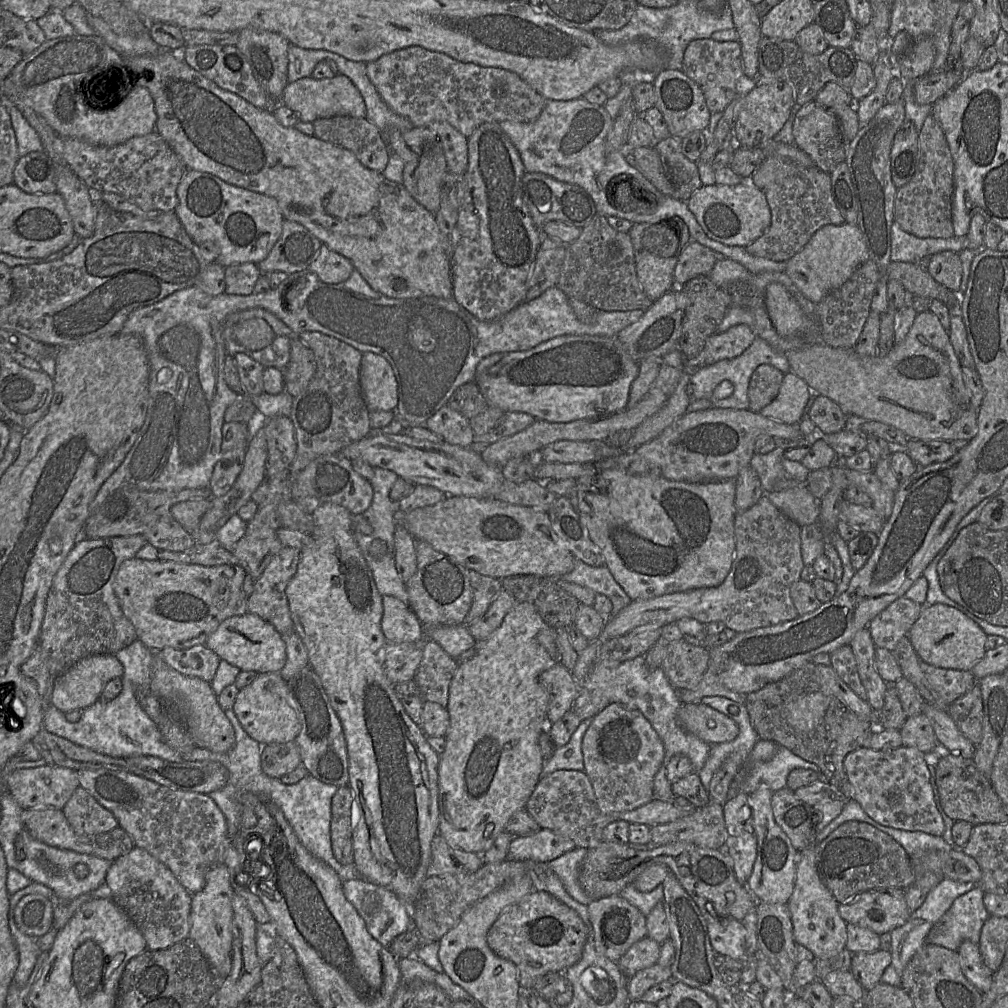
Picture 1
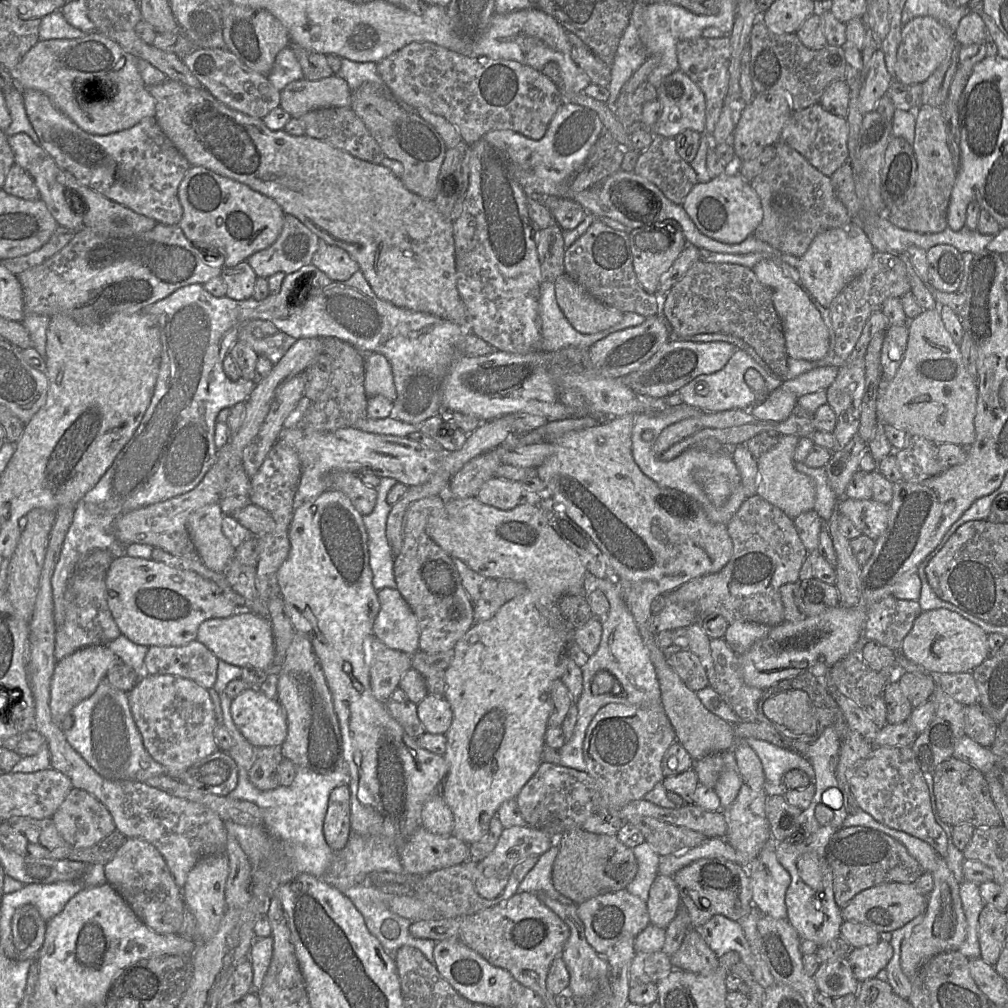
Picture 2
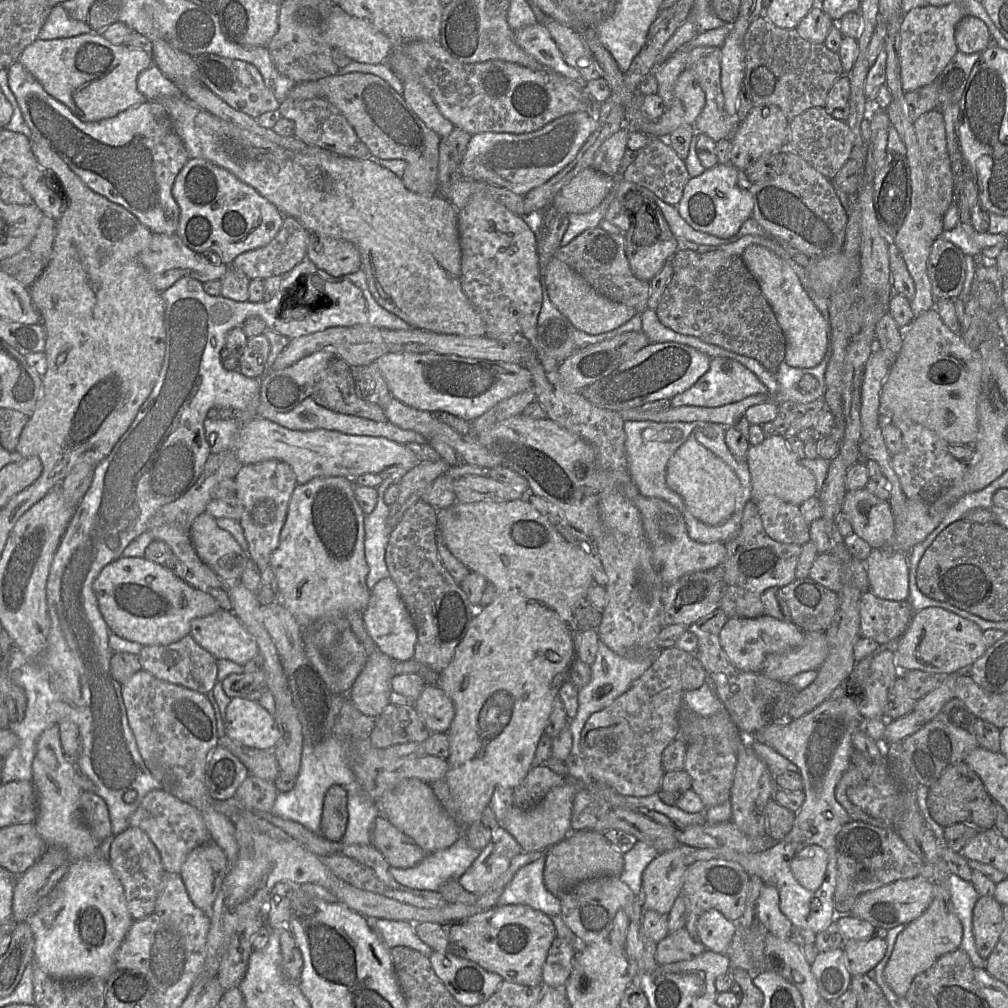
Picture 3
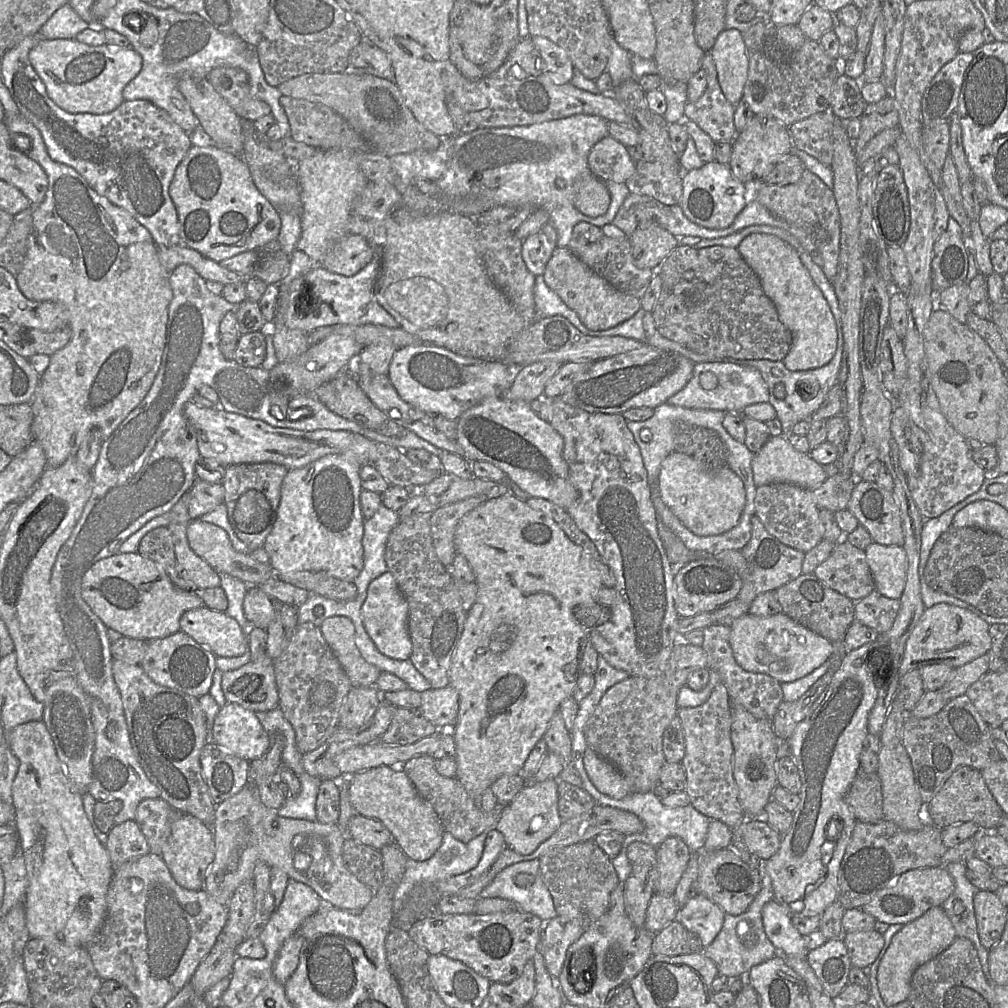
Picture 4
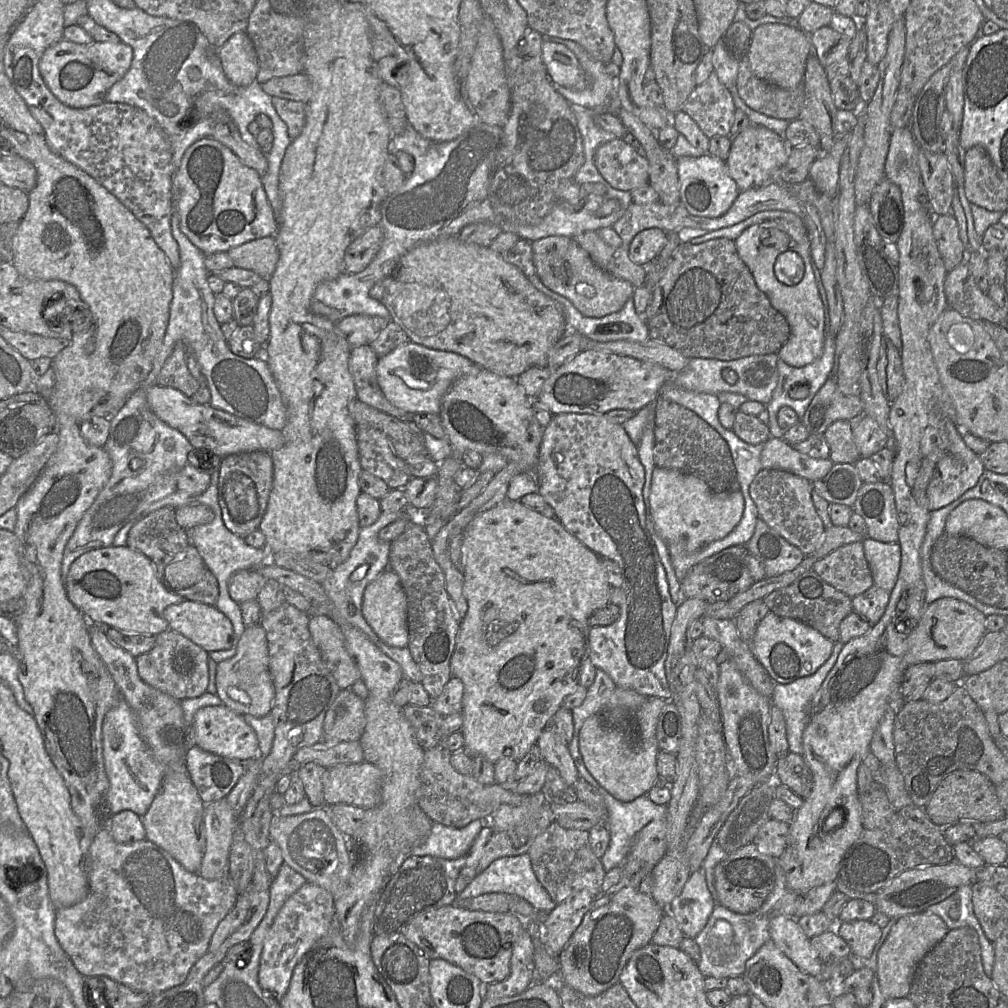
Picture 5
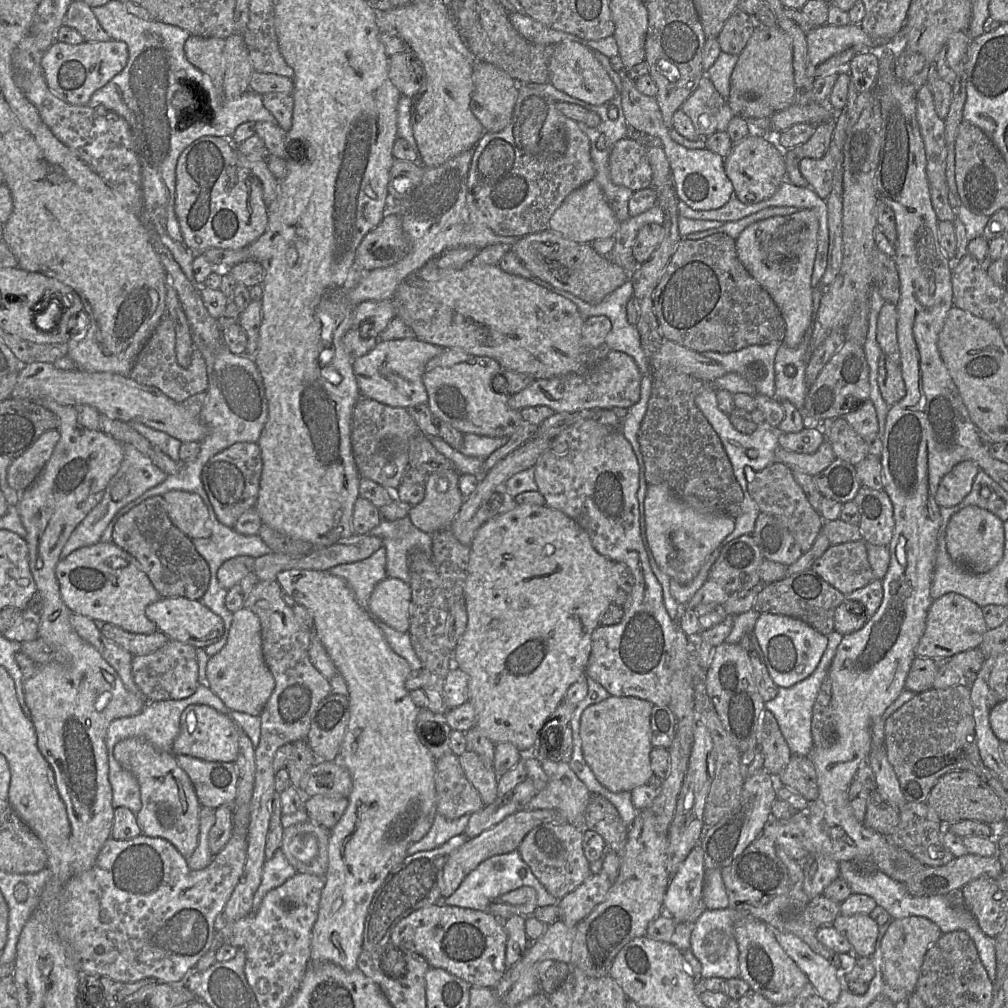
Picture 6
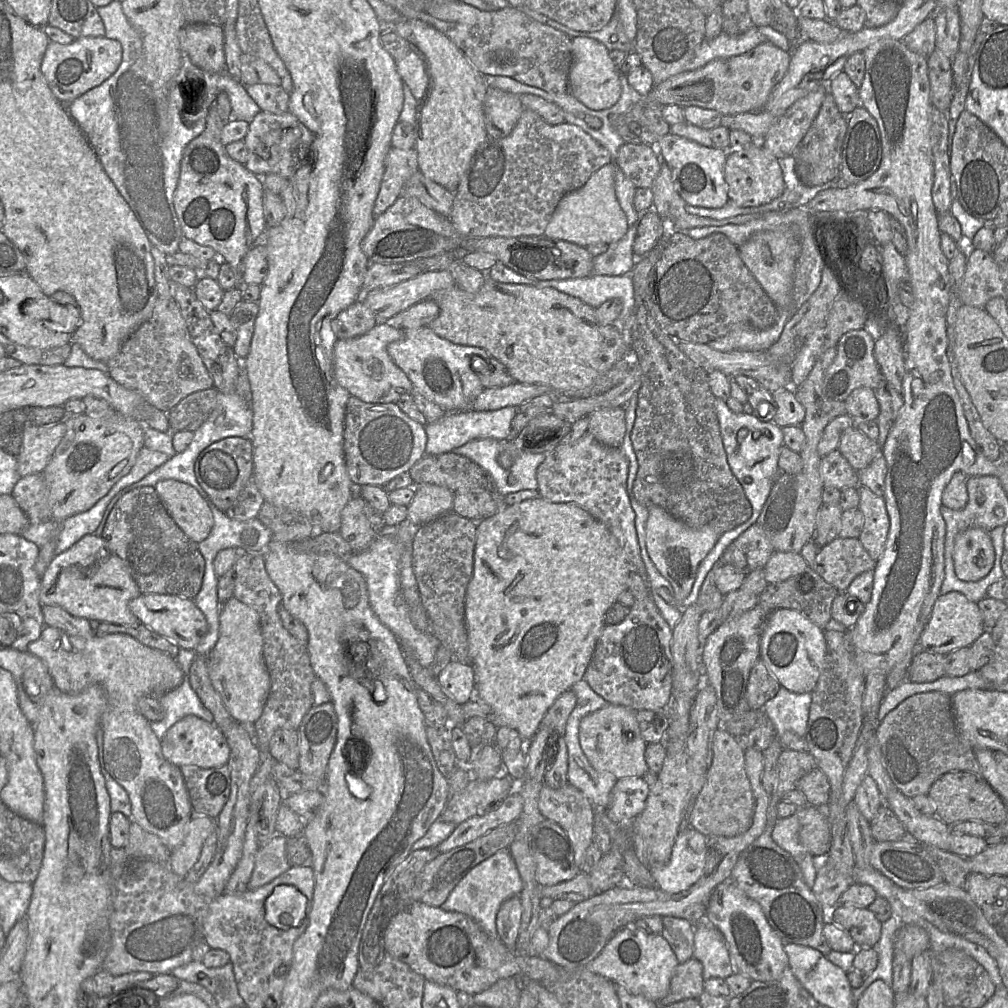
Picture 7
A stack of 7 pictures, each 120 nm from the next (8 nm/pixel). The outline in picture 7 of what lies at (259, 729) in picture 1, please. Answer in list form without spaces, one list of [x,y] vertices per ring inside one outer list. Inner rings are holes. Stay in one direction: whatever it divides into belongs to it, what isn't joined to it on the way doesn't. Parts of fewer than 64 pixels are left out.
[[[188,715],[176,722],[160,740],[164,757],[173,765],[195,765],[211,768],[227,764],[230,748],[223,731],[213,722],[207,722],[197,716]]]

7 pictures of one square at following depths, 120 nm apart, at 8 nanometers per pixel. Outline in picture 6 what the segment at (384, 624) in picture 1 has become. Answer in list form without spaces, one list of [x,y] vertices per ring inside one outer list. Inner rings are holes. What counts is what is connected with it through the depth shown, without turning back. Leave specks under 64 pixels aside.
[[[387,577],[379,582],[369,599],[370,612],[399,632],[408,632],[411,589],[397,578]]]

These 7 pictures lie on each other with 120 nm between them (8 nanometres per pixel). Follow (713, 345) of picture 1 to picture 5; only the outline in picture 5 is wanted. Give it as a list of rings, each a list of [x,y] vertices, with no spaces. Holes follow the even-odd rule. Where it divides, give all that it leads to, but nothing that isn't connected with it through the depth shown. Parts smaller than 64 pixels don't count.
[[[586,349],[553,369],[534,400],[553,415],[562,413],[605,415],[614,409],[638,411],[659,397],[661,387],[669,382],[674,374],[677,373],[659,364],[630,356]]]

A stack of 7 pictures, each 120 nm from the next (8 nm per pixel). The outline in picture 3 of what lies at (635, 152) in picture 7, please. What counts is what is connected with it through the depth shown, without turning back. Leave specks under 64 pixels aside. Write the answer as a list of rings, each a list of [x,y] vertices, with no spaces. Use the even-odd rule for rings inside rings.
[[[623,128],[619,130],[617,133],[613,134],[609,139],[607,139],[595,153],[591,167],[595,169],[596,171],[601,172],[607,176],[617,177],[622,158],[626,150],[628,149],[627,148],[627,137],[630,131],[636,131],[636,130],[630,130],[628,128]]]

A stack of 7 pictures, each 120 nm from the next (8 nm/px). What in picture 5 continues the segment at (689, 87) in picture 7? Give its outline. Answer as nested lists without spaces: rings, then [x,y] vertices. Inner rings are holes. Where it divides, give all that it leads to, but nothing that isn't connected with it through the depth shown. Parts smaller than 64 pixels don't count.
[[[774,23],[760,25],[752,31],[747,48],[751,71],[758,78],[780,88],[797,88],[804,78],[806,60],[813,54],[809,35],[799,27]]]

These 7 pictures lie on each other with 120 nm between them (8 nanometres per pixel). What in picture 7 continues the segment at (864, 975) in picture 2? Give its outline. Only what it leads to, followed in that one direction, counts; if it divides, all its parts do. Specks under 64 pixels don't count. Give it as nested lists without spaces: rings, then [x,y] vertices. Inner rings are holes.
[[[838,904],[829,912],[829,920],[845,931],[856,947],[874,947],[881,935],[882,923],[868,908]]]

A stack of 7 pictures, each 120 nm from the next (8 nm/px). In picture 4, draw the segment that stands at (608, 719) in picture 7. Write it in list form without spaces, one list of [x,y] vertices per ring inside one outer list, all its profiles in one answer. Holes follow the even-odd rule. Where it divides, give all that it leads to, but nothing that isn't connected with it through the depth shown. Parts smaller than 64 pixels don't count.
[[[588,746],[583,760],[589,779],[601,793],[618,800],[633,793],[627,780],[616,767]]]

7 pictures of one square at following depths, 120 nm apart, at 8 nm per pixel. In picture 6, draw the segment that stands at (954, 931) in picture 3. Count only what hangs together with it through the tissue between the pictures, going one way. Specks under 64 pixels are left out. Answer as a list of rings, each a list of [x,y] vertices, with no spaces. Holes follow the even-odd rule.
[[[911,916],[893,920],[885,933],[882,944],[882,975],[893,989],[905,990],[909,995],[916,989],[920,969],[927,950],[942,936],[940,928],[929,919]]]

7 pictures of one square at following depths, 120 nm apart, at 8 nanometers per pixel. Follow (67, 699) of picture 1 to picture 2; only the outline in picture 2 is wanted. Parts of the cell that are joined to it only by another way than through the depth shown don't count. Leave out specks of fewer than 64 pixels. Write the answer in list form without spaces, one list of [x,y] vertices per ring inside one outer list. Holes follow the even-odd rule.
[[[107,645],[86,647],[59,661],[51,681],[50,692],[50,709],[54,723],[61,726],[64,717],[95,692],[109,669],[118,661]]]

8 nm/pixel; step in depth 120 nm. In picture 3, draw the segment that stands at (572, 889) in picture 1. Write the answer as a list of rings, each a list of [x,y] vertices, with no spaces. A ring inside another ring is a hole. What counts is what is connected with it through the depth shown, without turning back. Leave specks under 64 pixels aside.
[[[546,855],[520,868],[501,894],[498,905],[528,905],[549,917],[560,915],[561,904],[557,896],[544,884]]]

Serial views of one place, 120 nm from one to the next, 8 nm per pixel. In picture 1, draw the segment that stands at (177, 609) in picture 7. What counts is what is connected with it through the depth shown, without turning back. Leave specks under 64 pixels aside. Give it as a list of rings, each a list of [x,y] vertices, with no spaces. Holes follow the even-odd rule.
[[[250,612],[224,620],[207,638],[205,645],[220,659],[242,671],[258,674],[280,672],[286,663],[286,645],[282,635],[272,624]]]

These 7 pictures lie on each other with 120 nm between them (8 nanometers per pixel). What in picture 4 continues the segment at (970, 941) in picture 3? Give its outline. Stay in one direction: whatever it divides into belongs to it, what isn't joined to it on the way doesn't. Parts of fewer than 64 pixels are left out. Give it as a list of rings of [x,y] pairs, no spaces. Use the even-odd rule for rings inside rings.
[[[950,863],[946,869],[954,880],[955,888],[941,906],[952,922],[957,937],[964,937],[972,942],[983,973],[989,978],[989,950],[980,942],[974,914],[973,898],[978,889],[967,879],[965,864]]]

